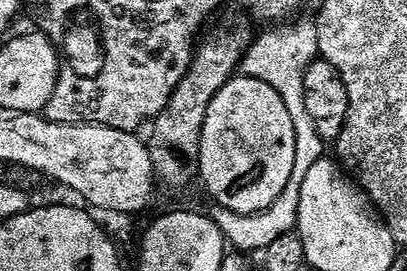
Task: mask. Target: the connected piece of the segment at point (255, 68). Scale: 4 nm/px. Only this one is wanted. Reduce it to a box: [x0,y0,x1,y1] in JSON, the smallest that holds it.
[217,22,327,253]

